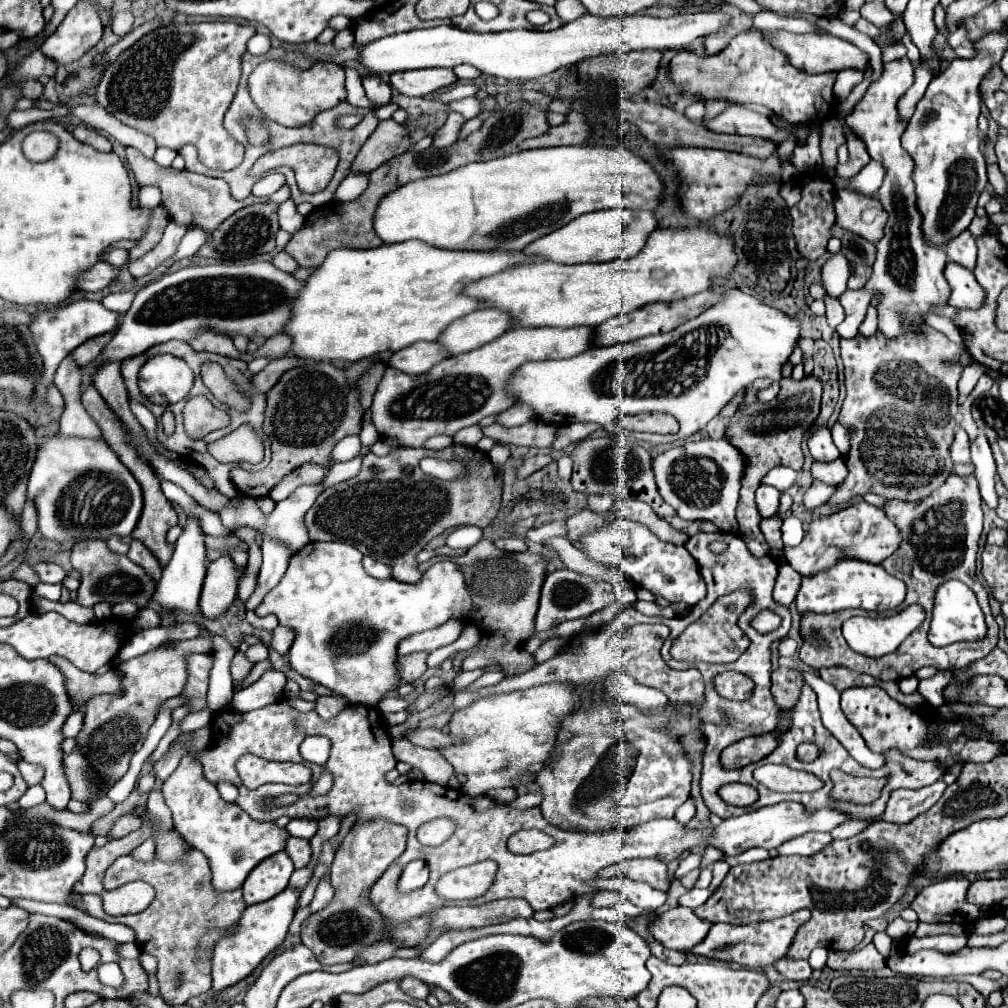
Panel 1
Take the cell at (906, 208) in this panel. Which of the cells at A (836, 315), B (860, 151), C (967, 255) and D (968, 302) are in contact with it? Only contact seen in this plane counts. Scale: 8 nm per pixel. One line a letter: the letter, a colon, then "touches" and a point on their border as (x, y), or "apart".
A: touches (844, 312)
B: touches (860, 139)
C: touches (946, 255)
D: touches (947, 282)

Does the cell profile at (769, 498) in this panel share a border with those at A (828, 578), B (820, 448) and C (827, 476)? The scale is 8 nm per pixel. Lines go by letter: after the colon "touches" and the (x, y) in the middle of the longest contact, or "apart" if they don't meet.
A: apart
B: apart
C: apart

